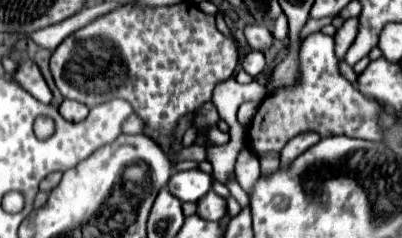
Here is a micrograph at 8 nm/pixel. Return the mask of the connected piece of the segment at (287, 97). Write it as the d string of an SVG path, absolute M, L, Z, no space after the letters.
M314 32L306 36L300 44L300 82L292 86L292 90L276 90L274 94L268 94L266 100L258 106L252 126L248 130L248 148L262 158L266 154L280 154L280 150L286 146L286 142L302 132L316 132L318 136L348 136L348 138L360 138L360 140L372 140L372 142L382 142L384 140L384 126L380 124L380 116L386 108L372 100L366 98L364 94L358 92L340 72L338 72L338 58L334 54L334 38L326 36L322 32Z

